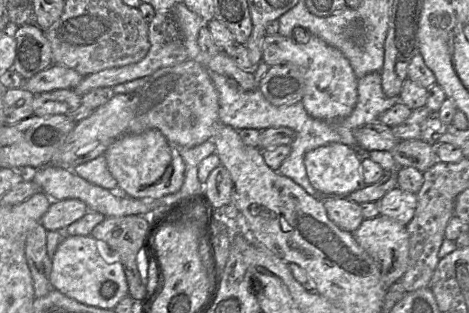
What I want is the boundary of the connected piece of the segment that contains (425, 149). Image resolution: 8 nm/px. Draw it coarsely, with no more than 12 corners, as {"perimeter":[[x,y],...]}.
{"perimeter":[[421,139],[399,141],[390,152],[398,168],[423,173],[437,161]]}

